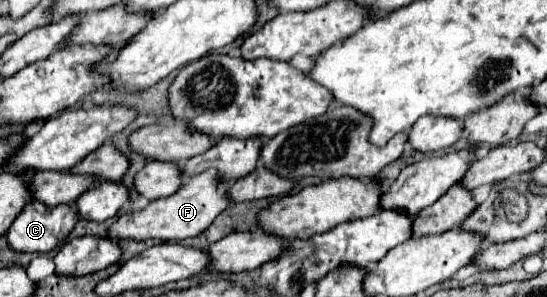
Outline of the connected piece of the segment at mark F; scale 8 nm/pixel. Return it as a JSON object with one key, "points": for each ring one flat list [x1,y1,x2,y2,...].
{"points":[[204,171,202,175,194,175,194,179,186,179,184,185,170,197,154,199,144,209,128,215,120,215,120,219,110,227,112,239,160,239,160,241,182,241,188,237,200,235,226,207,230,207,230,197,226,189,220,191,218,183,214,183,214,171]]}

